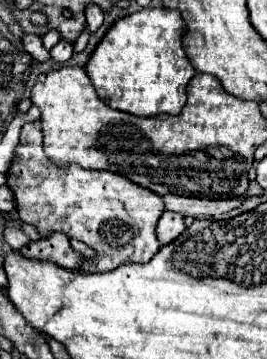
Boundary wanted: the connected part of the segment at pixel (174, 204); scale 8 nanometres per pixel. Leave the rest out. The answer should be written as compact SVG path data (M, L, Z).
M166 194L162 196L166 210L194 216L194 218L214 218L220 216L240 204L240 198L234 200L204 200L194 196L178 196L178 194Z

